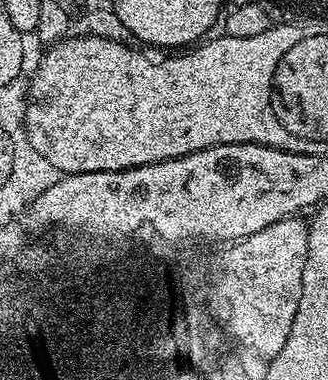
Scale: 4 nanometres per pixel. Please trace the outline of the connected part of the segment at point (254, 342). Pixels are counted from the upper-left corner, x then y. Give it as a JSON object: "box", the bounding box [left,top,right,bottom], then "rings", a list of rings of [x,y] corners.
{"box":[214,217,307,361],"rings":[[[291,217],[273,223],[260,233],[252,233],[249,243],[240,247],[232,243],[233,251],[226,246],[222,250],[222,275],[214,279],[214,311],[218,311],[219,324],[243,352],[251,351],[263,361],[276,357],[275,351],[288,339],[290,319],[294,318],[300,303],[302,278],[304,277],[304,257],[306,256],[307,220],[302,217]]]}

